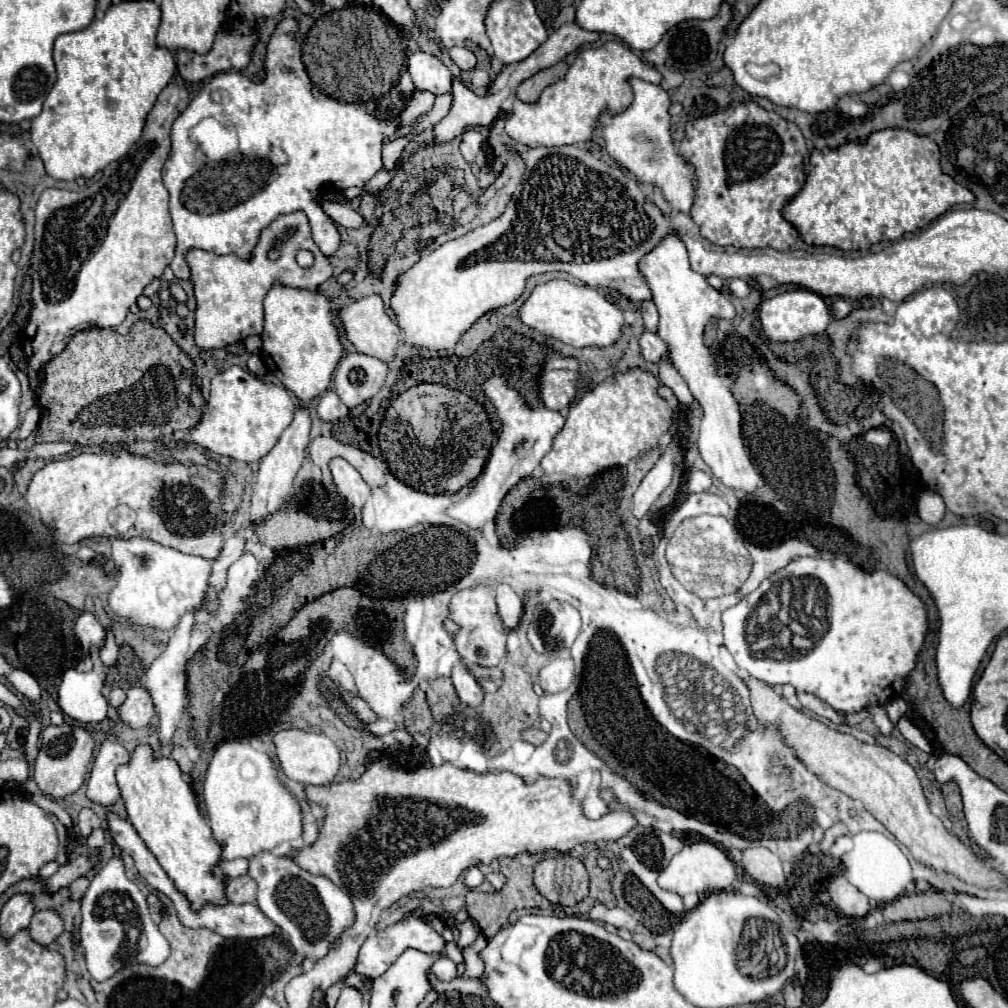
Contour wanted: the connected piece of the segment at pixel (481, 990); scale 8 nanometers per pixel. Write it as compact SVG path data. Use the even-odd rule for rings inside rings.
M428 973L427 976L433 989L438 993L457 991L462 995L480 994L482 997L486 996L488 993L480 979L457 977L451 982L440 982L433 974Z

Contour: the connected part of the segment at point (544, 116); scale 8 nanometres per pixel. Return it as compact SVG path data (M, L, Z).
M608 42L602 48L580 50L568 74L560 82L545 88L536 102L526 104L514 98L514 108L512 116L506 122L506 132L518 144L526 146L564 146L588 142L602 108L622 112L632 102L632 90L626 82L630 76L638 76L646 82L660 84L662 76L656 72L656 68L636 58L638 56L620 42Z

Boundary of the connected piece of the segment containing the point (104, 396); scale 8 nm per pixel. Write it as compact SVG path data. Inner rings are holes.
M138 320L126 336L102 328L78 332L66 350L44 368L44 384L38 396L44 418L36 440L114 446L194 428L206 402L196 378L182 364L194 362L166 330L150 320Z

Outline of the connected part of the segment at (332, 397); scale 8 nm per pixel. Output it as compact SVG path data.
M328 390L322 398L320 398L320 404L318 404L318 416L322 420L328 420L328 422L334 422L334 420L340 420L342 416L348 414L348 406L338 398L338 394L334 390Z

